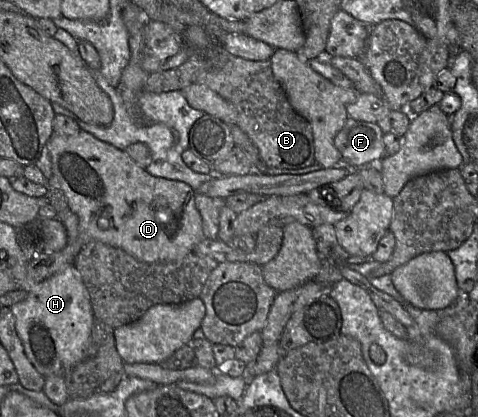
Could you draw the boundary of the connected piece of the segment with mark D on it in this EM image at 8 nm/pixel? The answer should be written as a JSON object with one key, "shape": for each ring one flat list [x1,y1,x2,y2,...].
{"shape":[[80,131,79,133,71,136,67,135,53,135,47,143,49,153,52,162,52,173,56,177,62,192,66,198,68,207,70,210,78,216,79,219,79,233,76,241,68,240,67,245,57,252,47,253,43,252,37,254,33,257,29,257,27,262,27,272,24,281,21,284,20,289,27,291,28,293,38,286,40,283,60,272,62,269,70,264,73,264,75,257,77,256,80,249,89,241,101,241,105,244,120,248,126,253,130,254,134,258,146,262,146,263,158,263,158,262,172,262,177,261,190,253,194,253,195,247,201,242,204,237,203,227,202,227,202,217,195,205,195,191,185,182,170,180,166,178,160,178,150,175,146,169,141,168,137,165,124,150,120,150,106,142,103,142,92,134,85,131]]}

